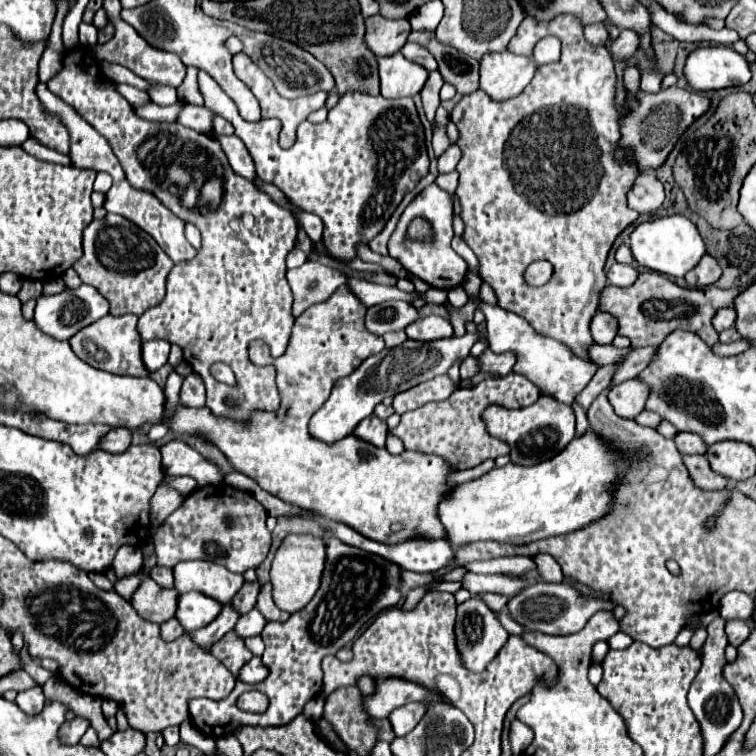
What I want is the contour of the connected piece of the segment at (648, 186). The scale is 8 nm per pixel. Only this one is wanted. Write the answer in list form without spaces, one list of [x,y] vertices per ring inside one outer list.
[[[654,170],[642,172],[628,192],[628,206],[638,214],[650,214],[664,202],[664,188]]]

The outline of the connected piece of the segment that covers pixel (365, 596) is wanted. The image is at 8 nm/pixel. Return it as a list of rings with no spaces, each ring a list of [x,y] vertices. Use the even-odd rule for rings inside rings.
[[[324,538],[324,544],[326,544],[326,568],[314,598],[308,602],[308,606],[304,606],[304,610],[294,612],[284,624],[266,624],[260,634],[262,640],[266,642],[264,664],[270,672],[268,678],[254,686],[236,684],[230,696],[220,702],[212,702],[210,698],[190,700],[190,718],[204,736],[218,738],[238,730],[244,724],[254,724],[254,726],[288,724],[294,716],[302,712],[304,704],[320,692],[322,658],[328,654],[336,654],[340,648],[348,646],[356,638],[360,628],[366,622],[370,622],[376,614],[400,604],[402,600],[400,566],[376,554],[368,554],[360,548],[352,548],[336,538]],[[250,690],[258,690],[268,696],[270,704],[266,712],[252,714],[236,706],[238,696]]]

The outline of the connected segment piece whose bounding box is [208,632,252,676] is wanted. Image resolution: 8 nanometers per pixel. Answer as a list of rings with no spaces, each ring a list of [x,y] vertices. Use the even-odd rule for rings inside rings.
[[[228,632],[224,638],[214,642],[210,648],[210,654],[218,658],[234,676],[238,676],[240,668],[252,658],[252,652],[244,646],[244,640],[238,638],[236,634]]]

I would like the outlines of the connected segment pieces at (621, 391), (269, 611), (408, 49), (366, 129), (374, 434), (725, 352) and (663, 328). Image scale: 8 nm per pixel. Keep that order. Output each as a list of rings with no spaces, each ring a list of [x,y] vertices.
[[[628,380],[614,386],[608,392],[608,400],[614,406],[614,412],[622,418],[636,418],[644,410],[650,388],[640,380]]]
[[[266,582],[260,590],[260,596],[258,596],[258,602],[256,602],[256,610],[260,610],[264,614],[266,620],[278,620],[280,618],[280,610],[276,608],[274,600],[272,600],[272,586],[270,582]]]
[[[406,42],[400,52],[404,54],[404,58],[408,58],[408,60],[420,64],[420,66],[424,66],[428,72],[430,72],[430,70],[436,70],[436,60],[434,60],[434,56],[432,56],[426,48],[422,48],[420,44],[416,44],[416,42]]]
[[[198,72],[198,86],[204,96],[204,106],[212,112],[220,114],[232,126],[236,128],[236,136],[240,136],[254,158],[256,174],[264,182],[274,182],[290,200],[294,206],[312,212],[322,218],[324,222],[324,244],[328,248],[328,254],[338,260],[350,260],[356,256],[356,244],[372,240],[388,222],[390,214],[396,210],[396,206],[402,202],[404,194],[414,190],[416,184],[428,174],[428,154],[424,144],[424,128],[418,118],[416,106],[412,98],[398,98],[398,100],[386,100],[382,96],[368,96],[362,92],[348,92],[340,98],[340,102],[330,110],[326,122],[322,124],[310,124],[302,122],[296,130],[296,142],[292,148],[284,150],[278,146],[278,132],[280,122],[276,118],[270,120],[258,120],[258,122],[246,122],[240,118],[234,102],[220,90],[216,80],[212,80],[210,74]]]
[[[370,414],[368,418],[364,418],[364,422],[360,422],[360,426],[356,426],[356,436],[382,448],[384,442],[386,442],[386,432],[388,432],[388,426],[384,420],[376,418],[374,414]]]
[[[738,340],[738,342],[730,342],[730,344],[718,342],[716,346],[712,346],[712,352],[718,356],[734,356],[734,354],[740,354],[748,348],[750,348],[750,342],[746,342],[746,340]]]
[[[644,272],[638,276],[636,284],[628,288],[606,286],[600,292],[598,310],[612,314],[618,320],[618,334],[628,336],[632,348],[658,346],[670,332],[674,330],[690,330],[696,332],[708,346],[718,342],[718,332],[712,328],[712,316],[722,306],[734,306],[734,298],[740,290],[720,290],[716,286],[704,290],[680,288],[672,280],[656,272]]]

